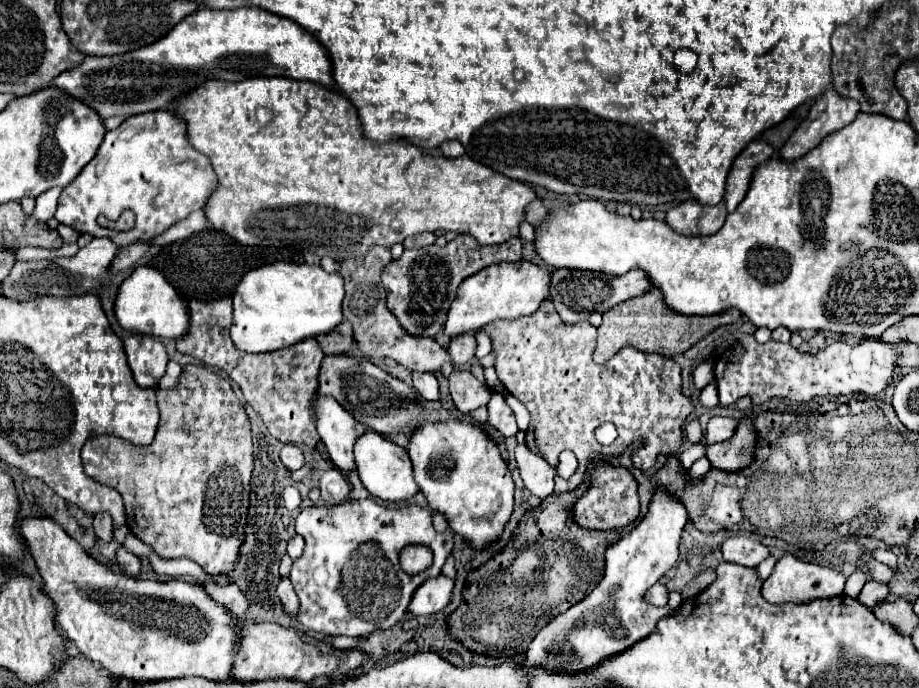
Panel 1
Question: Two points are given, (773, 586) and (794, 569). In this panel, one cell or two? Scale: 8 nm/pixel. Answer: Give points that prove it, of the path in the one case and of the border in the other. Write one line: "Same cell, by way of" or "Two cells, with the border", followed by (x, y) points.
Same cell, by way of (781, 575)

